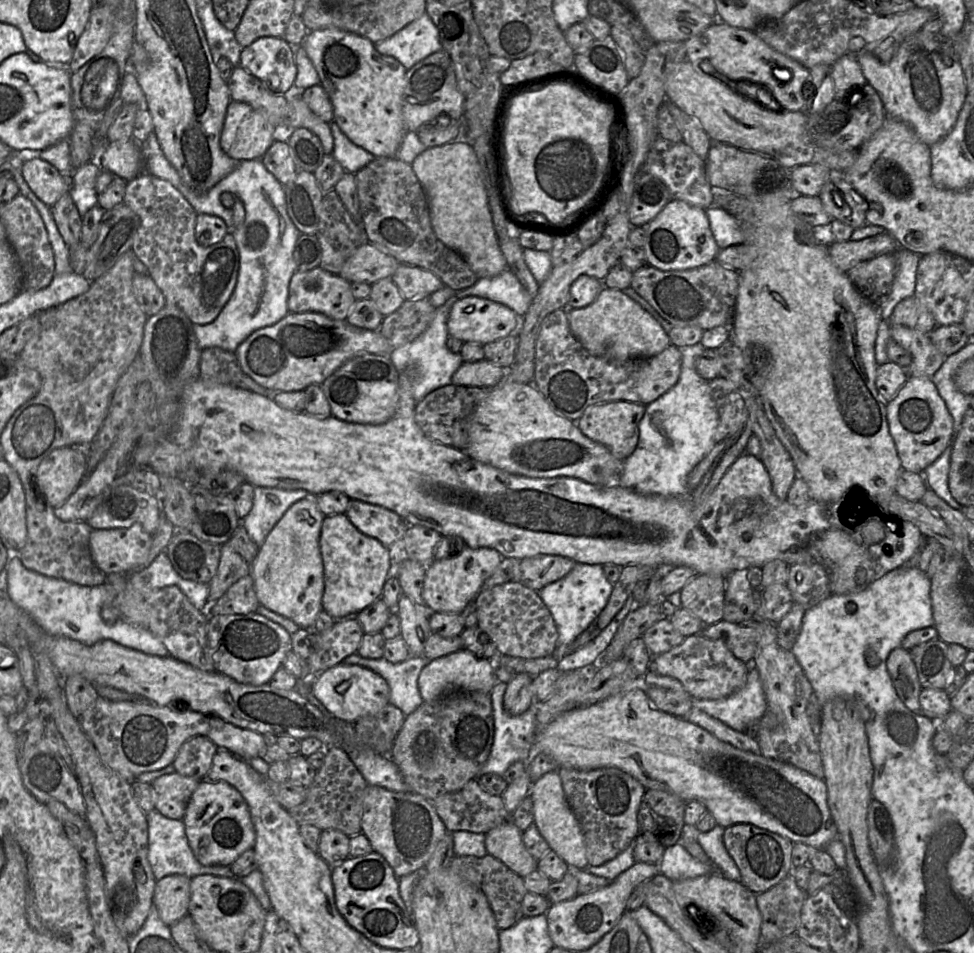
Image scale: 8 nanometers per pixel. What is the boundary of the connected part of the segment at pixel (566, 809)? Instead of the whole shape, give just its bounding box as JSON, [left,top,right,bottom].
[528,771,588,870]

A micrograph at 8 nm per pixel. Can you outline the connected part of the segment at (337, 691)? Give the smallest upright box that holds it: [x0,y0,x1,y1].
[311,664,390,723]

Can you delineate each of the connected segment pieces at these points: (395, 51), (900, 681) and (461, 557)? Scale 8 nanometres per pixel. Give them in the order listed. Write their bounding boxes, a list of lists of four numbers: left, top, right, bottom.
[[374,14,442,70],[886,647,922,714],[422,545,503,614]]

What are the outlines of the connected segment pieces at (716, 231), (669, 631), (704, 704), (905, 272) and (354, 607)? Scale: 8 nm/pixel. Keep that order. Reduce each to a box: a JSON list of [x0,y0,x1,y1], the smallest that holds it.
[[705,205,746,250],[641,618,685,657],[692,665,768,732],[879,249,920,320],[319,513,392,620]]

